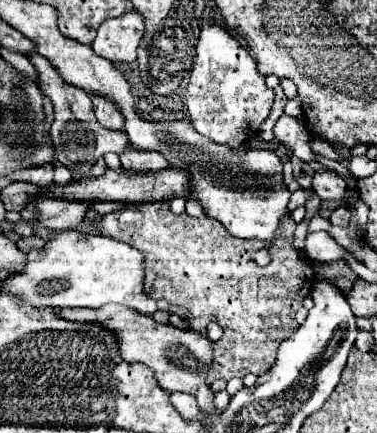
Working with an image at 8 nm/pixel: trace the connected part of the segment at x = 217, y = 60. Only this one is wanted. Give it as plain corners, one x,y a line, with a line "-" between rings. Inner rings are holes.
202,22
196,44
196,62
186,88
186,106
194,128
218,144
238,148
246,138
256,136
274,102
274,90
266,86
254,58
222,26

